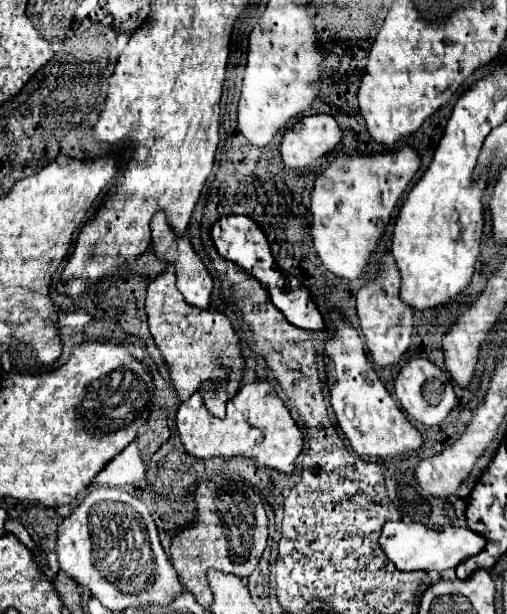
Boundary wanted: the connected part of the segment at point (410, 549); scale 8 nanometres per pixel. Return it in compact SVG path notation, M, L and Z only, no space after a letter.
M385 522L381 530L381 548L385 556L403 572L413 572L413 570L447 570L455 568L461 560L467 556L475 556L485 548L485 538L481 538L477 532L469 528L459 528L459 526L435 526L429 528L419 522Z

